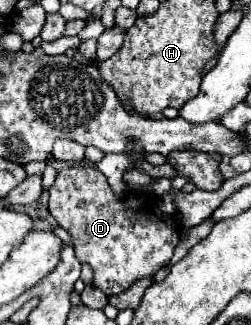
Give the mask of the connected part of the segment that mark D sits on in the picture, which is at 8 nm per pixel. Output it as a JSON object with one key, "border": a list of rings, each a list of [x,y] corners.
{"border":[[[69,167],[59,171],[49,193],[49,213],[63,229],[71,233],[71,237],[75,239],[75,253],[79,263],[91,265],[95,275],[93,285],[107,297],[127,291],[137,279],[153,277],[173,257],[175,245],[179,243],[179,225],[173,215],[159,211],[157,195],[125,193],[123,197],[117,197],[109,187],[107,177],[99,169],[91,167]]]}

